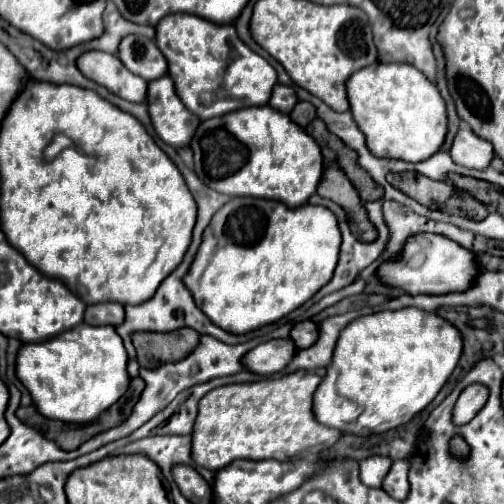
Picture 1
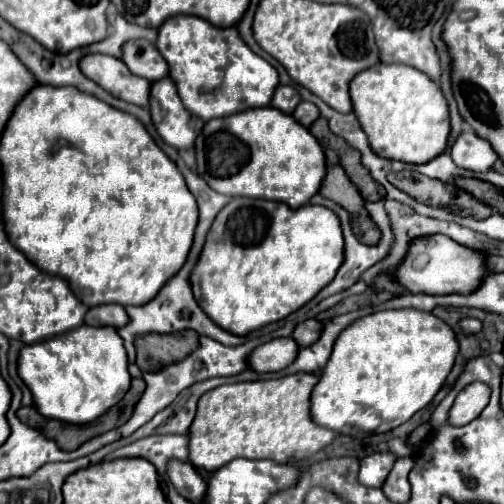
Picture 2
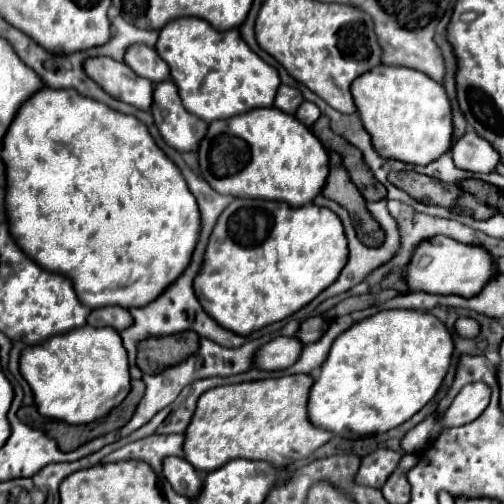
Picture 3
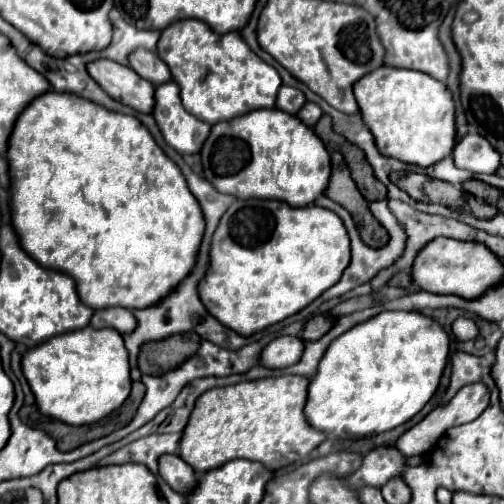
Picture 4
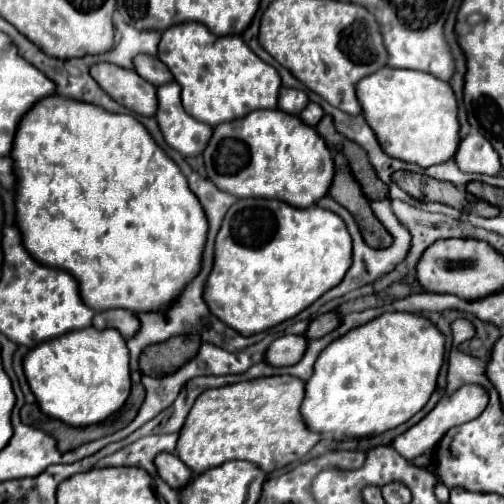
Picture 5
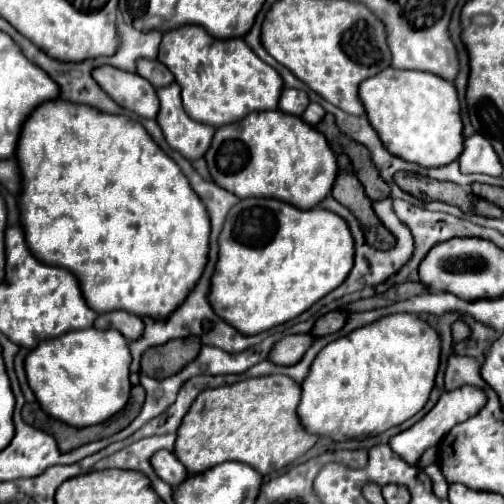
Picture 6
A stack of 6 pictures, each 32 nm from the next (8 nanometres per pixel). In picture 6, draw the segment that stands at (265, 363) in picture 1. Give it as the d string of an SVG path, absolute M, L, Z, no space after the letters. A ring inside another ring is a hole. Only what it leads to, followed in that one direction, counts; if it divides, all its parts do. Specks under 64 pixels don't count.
M294 334L294 336L286 336L282 338L276 348L272 348L272 356L270 360L276 364L296 364L296 360L300 360L304 356L304 352L312 346L316 338L312 334Z

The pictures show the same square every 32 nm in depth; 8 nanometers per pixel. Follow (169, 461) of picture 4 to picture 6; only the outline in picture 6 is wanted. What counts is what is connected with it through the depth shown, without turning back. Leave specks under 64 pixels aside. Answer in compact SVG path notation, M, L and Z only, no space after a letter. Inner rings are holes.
M168 450L156 452L156 454L150 458L150 464L152 464L154 472L156 472L164 482L168 482L170 486L178 486L178 484L188 476L186 468L184 468L184 466L178 462L178 458L176 458L172 452L168 452Z

